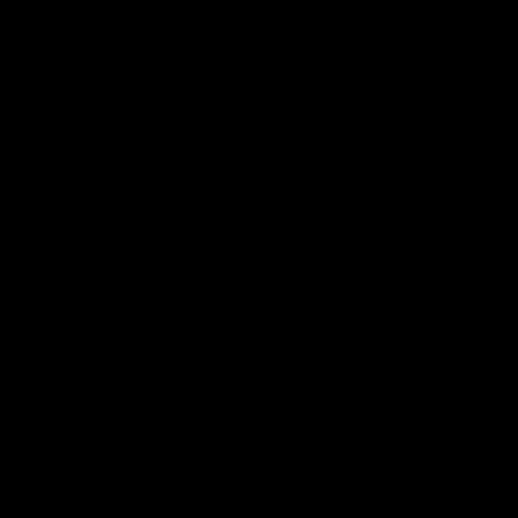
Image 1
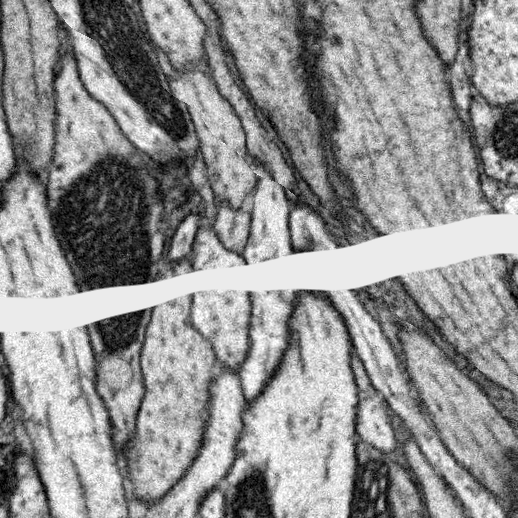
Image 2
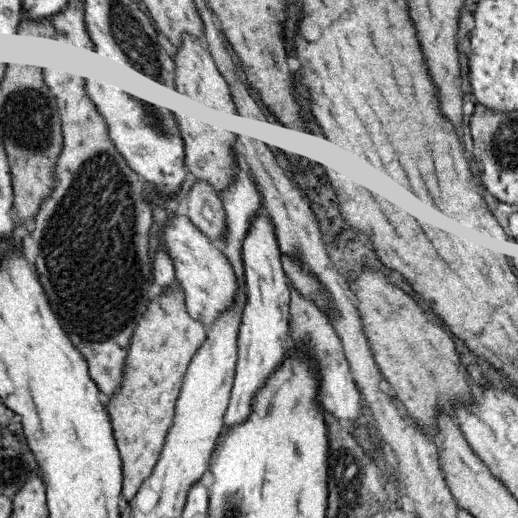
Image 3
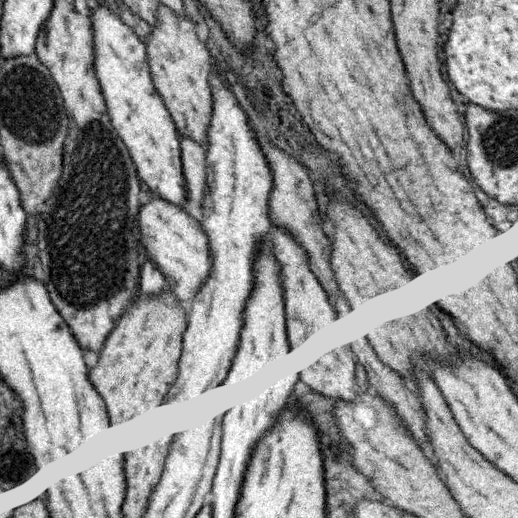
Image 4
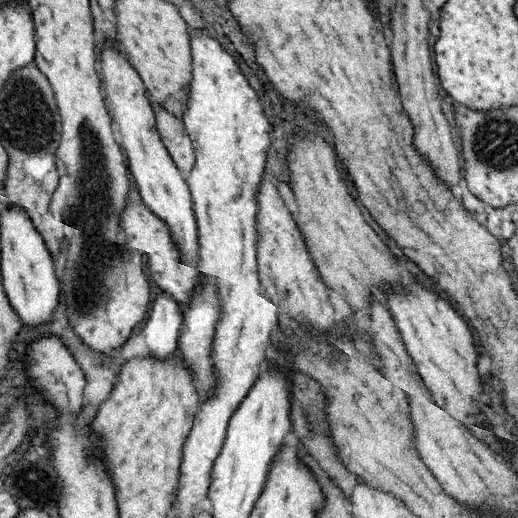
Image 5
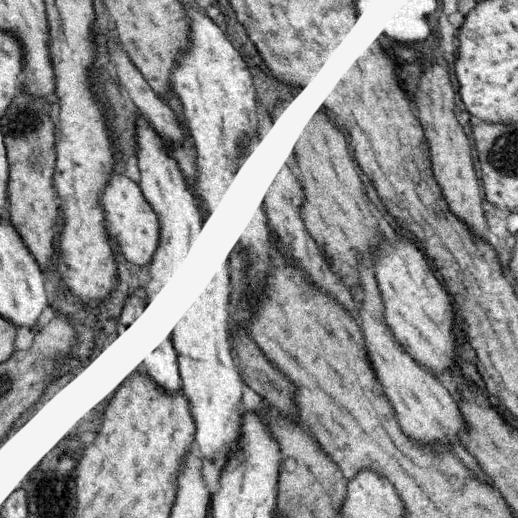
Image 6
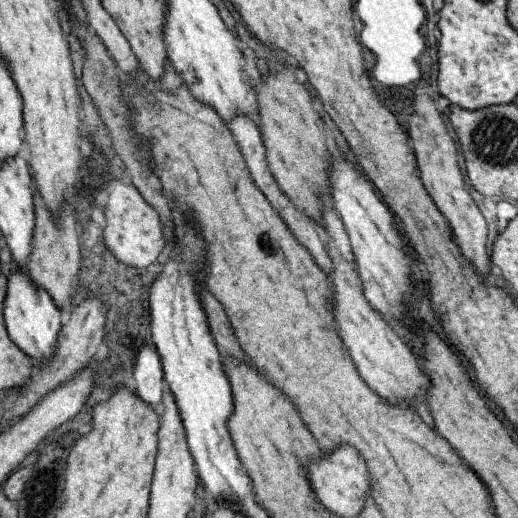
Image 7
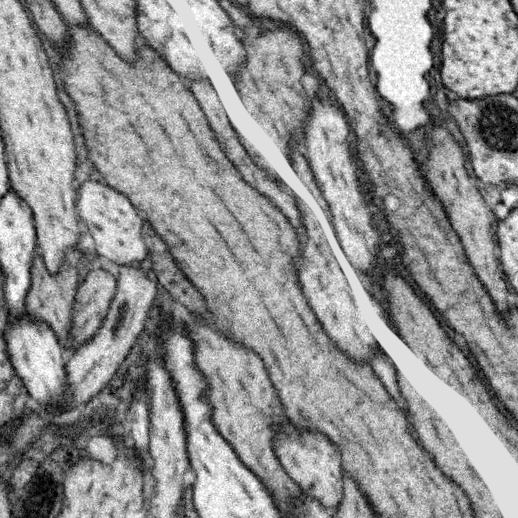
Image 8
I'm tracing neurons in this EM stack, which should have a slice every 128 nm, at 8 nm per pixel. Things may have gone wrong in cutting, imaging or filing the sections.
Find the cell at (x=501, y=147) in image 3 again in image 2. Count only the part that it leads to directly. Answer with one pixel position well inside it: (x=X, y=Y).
(x=516, y=143)

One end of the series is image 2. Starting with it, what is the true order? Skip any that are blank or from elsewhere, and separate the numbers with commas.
2, 3, 4, 5, 6, 7, 8

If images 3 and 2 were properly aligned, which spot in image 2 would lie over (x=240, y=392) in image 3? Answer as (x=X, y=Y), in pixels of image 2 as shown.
(x=251, y=407)

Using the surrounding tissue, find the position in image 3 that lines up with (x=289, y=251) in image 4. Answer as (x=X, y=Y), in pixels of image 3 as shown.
(x=289, y=269)

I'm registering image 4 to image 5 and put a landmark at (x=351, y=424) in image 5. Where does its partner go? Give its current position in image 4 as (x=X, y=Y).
(x=344, y=427)

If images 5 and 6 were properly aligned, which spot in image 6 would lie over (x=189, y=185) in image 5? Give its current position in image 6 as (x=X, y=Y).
(x=189, y=179)

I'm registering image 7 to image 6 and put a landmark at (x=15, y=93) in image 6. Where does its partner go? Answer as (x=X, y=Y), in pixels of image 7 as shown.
(x=25, y=101)

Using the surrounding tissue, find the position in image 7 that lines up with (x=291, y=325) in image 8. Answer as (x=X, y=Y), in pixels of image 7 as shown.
(x=294, y=323)

